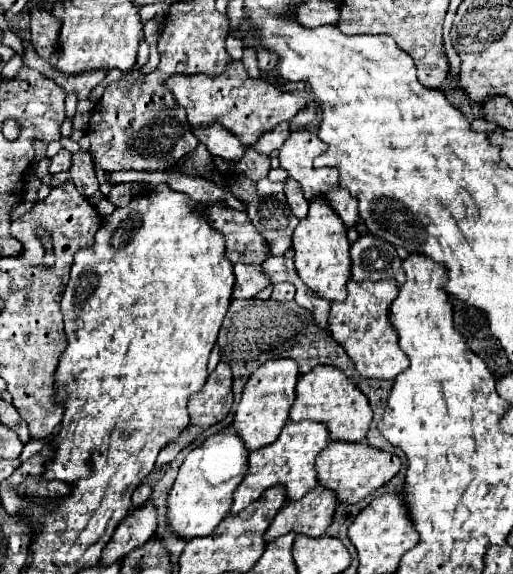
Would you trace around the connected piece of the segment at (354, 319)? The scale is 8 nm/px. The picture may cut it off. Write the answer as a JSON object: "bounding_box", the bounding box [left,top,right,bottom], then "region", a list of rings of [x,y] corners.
{"bounding_box":[329,279,409,379],"region":[[[349,279],[347,298],[343,303],[331,303],[329,331],[333,339],[347,351],[359,375],[369,379],[395,379],[409,365],[407,355],[397,345],[397,333],[389,321],[389,305],[399,295],[395,279],[385,281],[353,281]]]}

